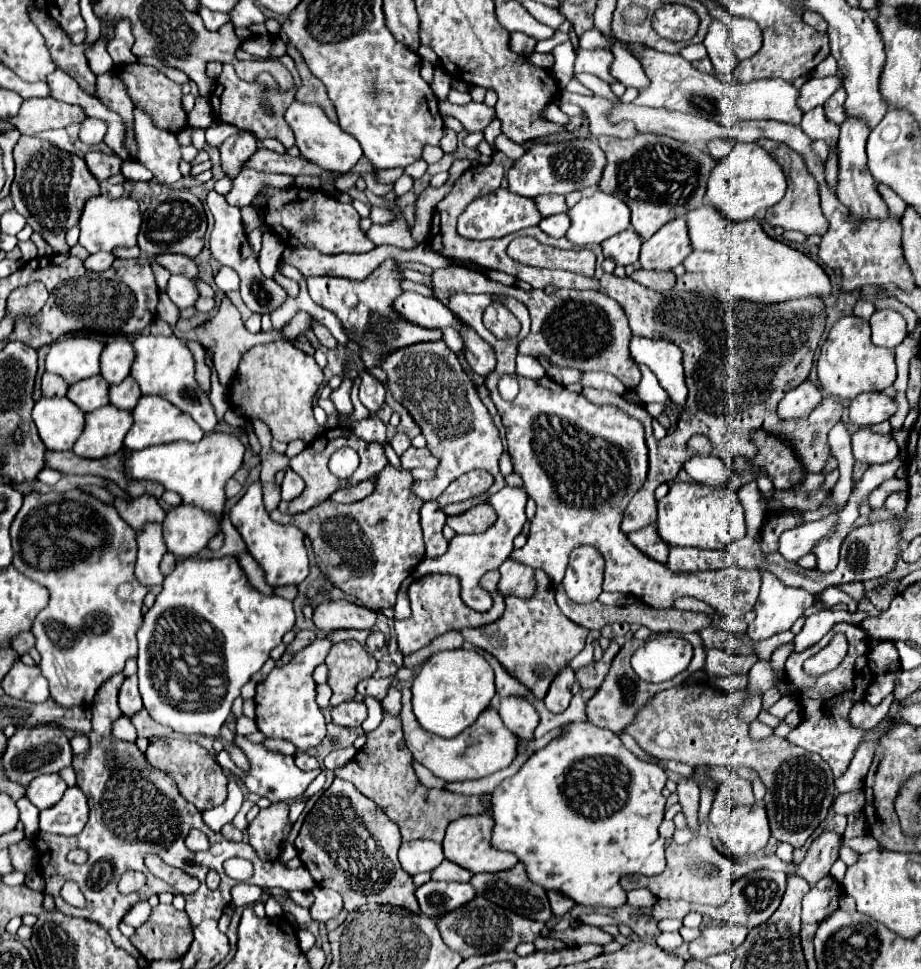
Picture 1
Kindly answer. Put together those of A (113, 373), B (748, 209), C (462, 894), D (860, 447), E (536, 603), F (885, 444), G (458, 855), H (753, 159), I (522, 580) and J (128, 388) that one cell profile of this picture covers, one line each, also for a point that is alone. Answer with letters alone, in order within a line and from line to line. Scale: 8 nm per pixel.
A
B H
C
D F
E
G
I
J

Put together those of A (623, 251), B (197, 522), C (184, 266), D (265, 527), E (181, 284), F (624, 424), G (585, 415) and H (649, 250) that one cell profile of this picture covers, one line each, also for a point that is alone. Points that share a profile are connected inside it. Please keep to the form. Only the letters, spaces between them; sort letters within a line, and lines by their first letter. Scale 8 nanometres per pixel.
A
B
C
D
E
F G
H

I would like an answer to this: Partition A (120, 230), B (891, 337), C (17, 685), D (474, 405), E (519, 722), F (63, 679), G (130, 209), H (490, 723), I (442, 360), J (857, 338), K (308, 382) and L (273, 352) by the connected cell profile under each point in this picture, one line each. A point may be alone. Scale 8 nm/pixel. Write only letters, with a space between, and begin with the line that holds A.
A G
B
C
D I
E
F
H
J
K L

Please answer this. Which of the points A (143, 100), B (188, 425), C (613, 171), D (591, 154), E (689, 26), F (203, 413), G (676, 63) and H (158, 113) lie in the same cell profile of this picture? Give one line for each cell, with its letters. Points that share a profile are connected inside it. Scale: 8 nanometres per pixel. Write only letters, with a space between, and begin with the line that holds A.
A H
B
C
D
E
F
G

